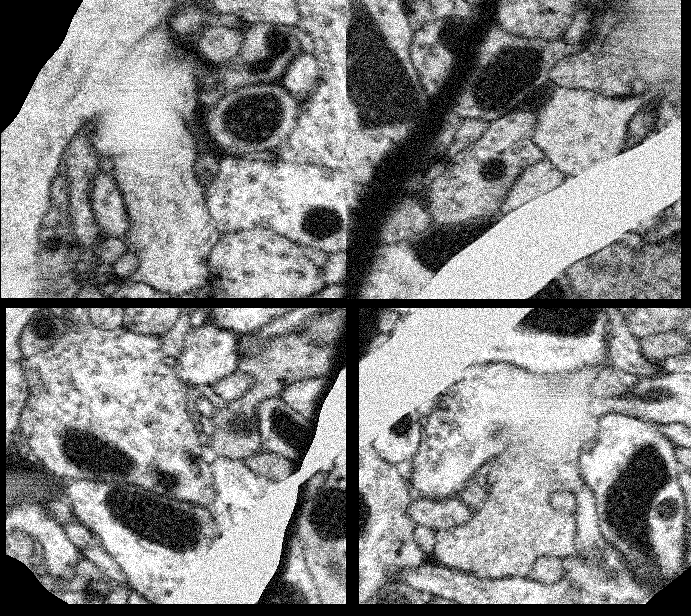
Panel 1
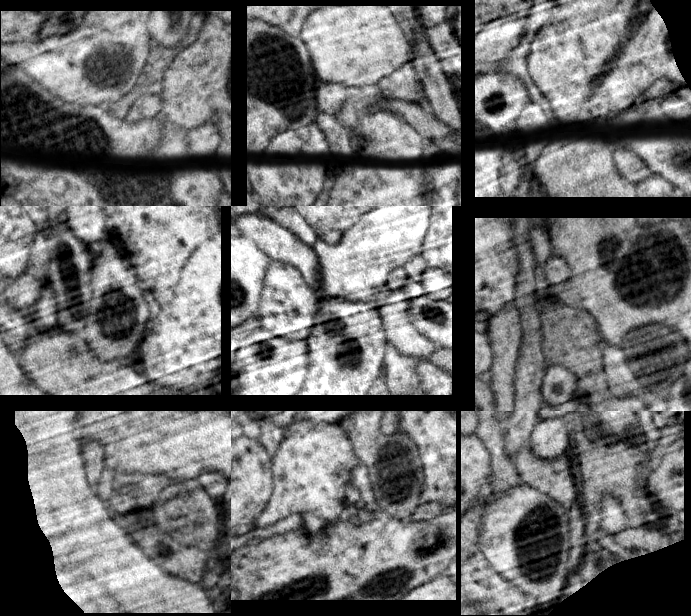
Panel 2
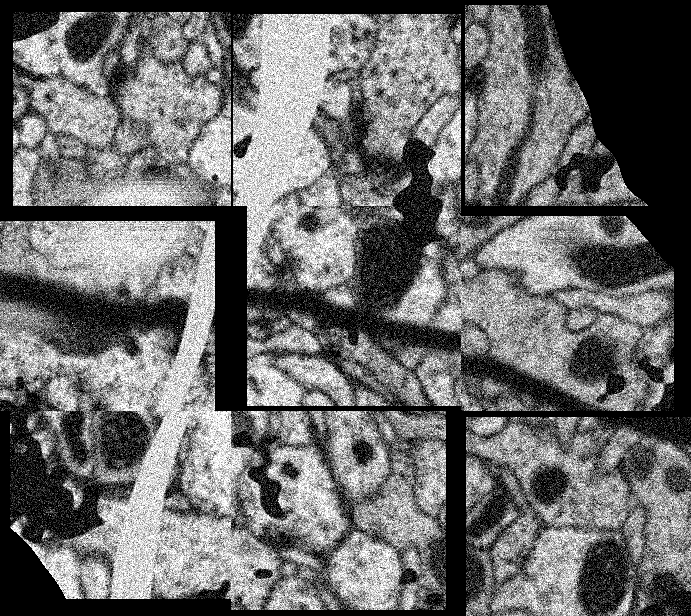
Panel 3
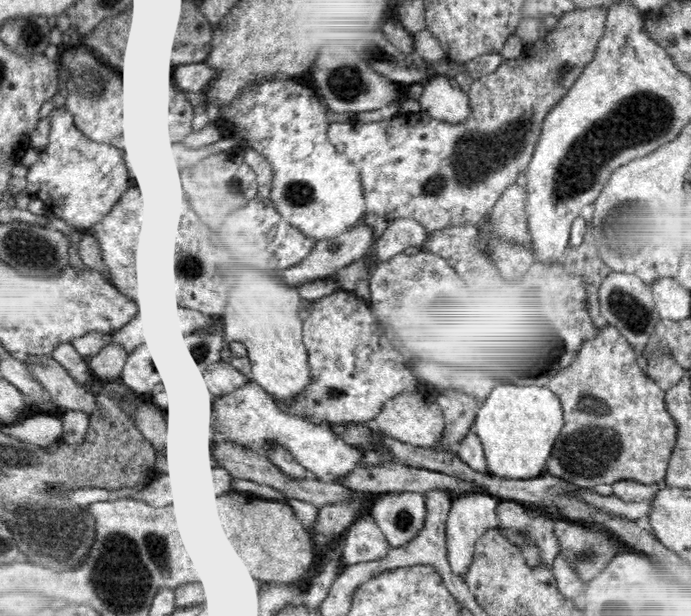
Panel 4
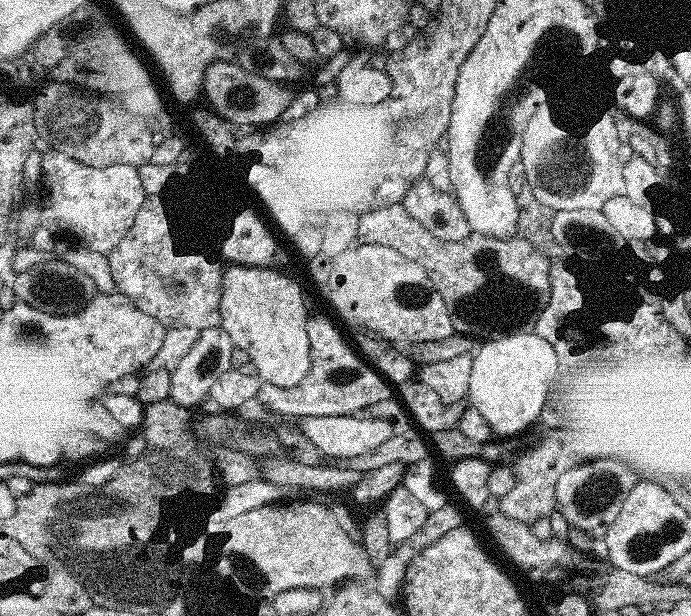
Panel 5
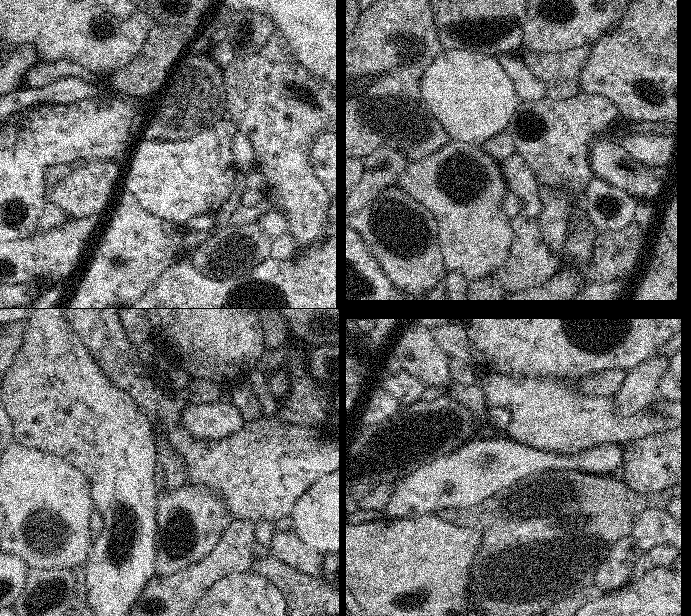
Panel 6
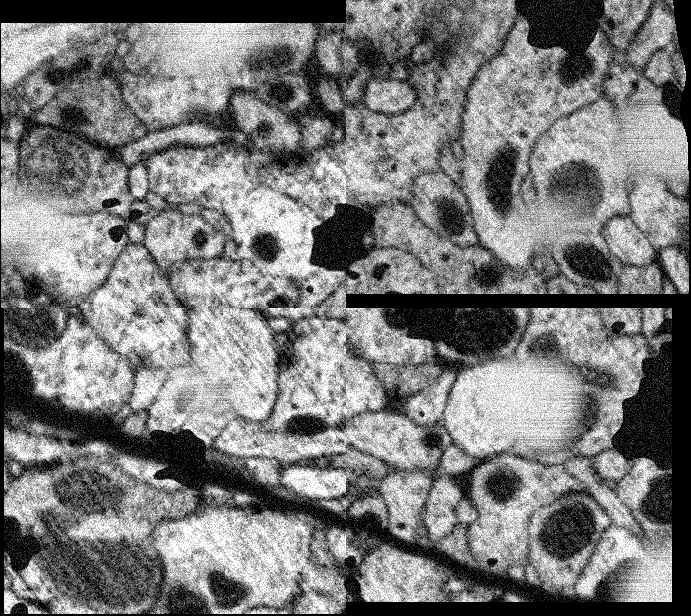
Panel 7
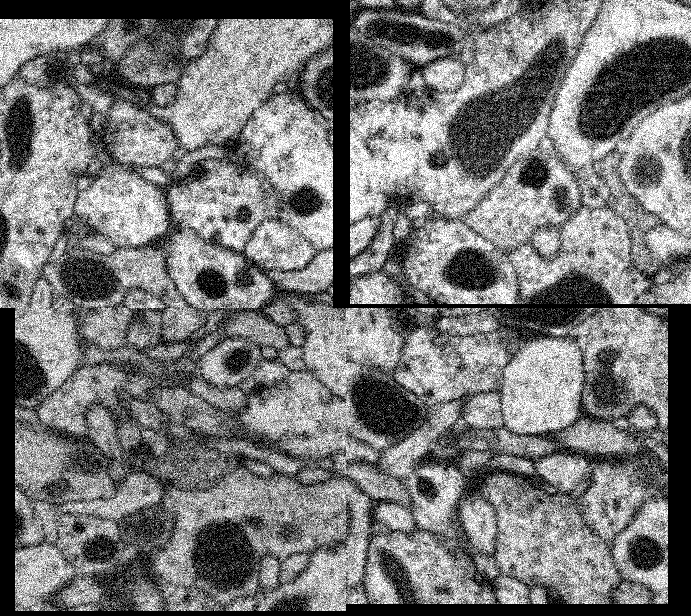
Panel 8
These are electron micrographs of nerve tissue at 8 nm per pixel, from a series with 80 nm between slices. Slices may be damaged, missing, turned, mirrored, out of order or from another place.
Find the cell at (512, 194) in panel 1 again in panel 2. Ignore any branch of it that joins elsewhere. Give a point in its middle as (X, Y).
(403, 83)

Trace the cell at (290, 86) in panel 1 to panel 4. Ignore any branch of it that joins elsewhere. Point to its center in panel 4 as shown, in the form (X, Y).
(441, 99)

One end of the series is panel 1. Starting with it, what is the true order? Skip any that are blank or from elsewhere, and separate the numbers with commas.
1, 3, 8, 2, 4, 5, 7, 6

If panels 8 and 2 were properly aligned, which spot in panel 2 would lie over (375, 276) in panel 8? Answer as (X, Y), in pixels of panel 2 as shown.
(303, 209)

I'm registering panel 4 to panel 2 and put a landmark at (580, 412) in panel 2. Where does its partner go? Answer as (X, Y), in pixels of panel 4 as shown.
(19, 449)

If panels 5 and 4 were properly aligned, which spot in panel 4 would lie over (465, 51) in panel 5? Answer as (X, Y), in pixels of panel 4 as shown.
(553, 95)

